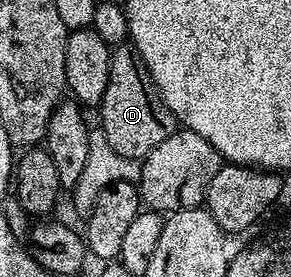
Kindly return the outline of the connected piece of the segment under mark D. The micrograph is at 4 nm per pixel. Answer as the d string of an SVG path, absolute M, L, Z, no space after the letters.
M127 43L118 46L111 54L109 87L105 87L105 95L99 100L97 112L103 120L101 132L106 135L109 147L125 159L139 161L149 156L153 147L165 143L165 139L177 131L173 111L165 107L145 63Z

